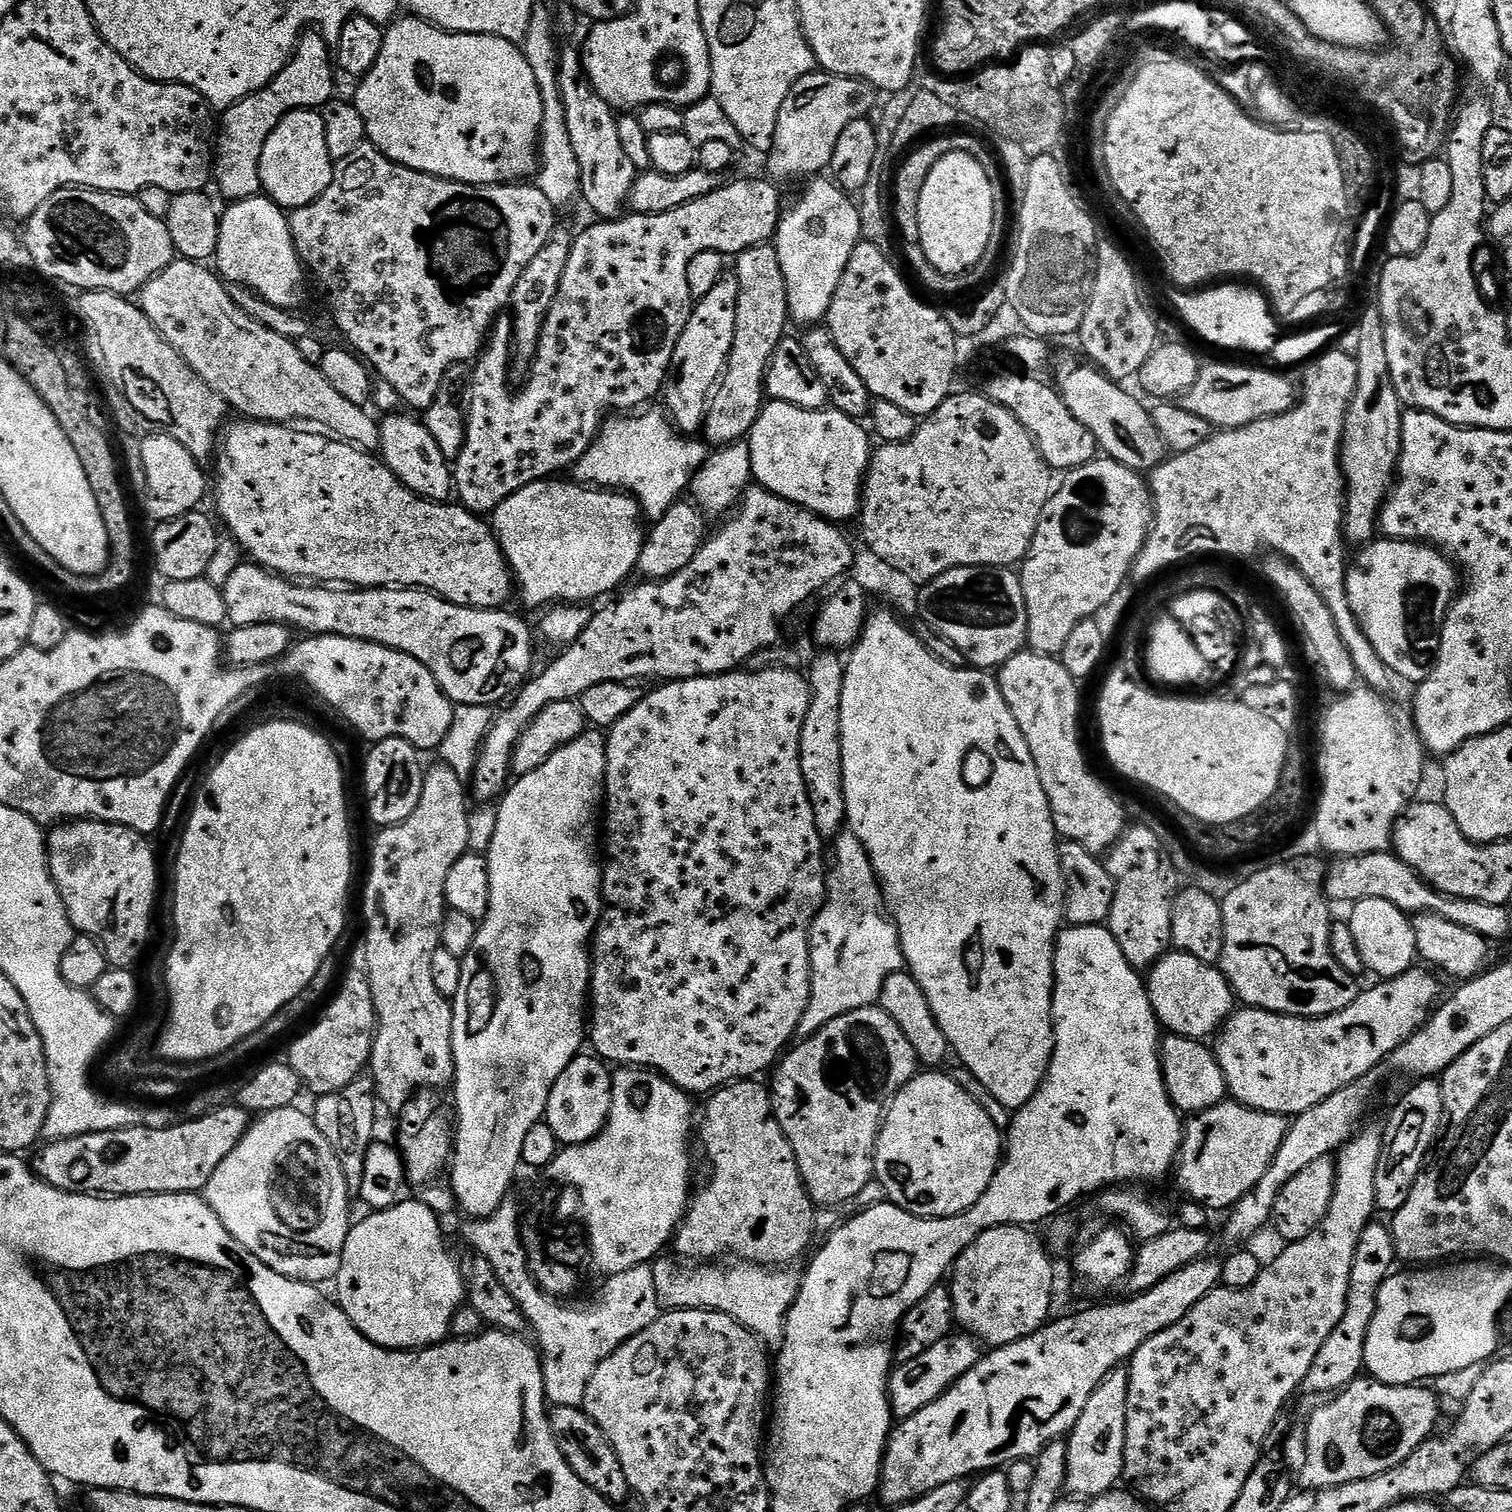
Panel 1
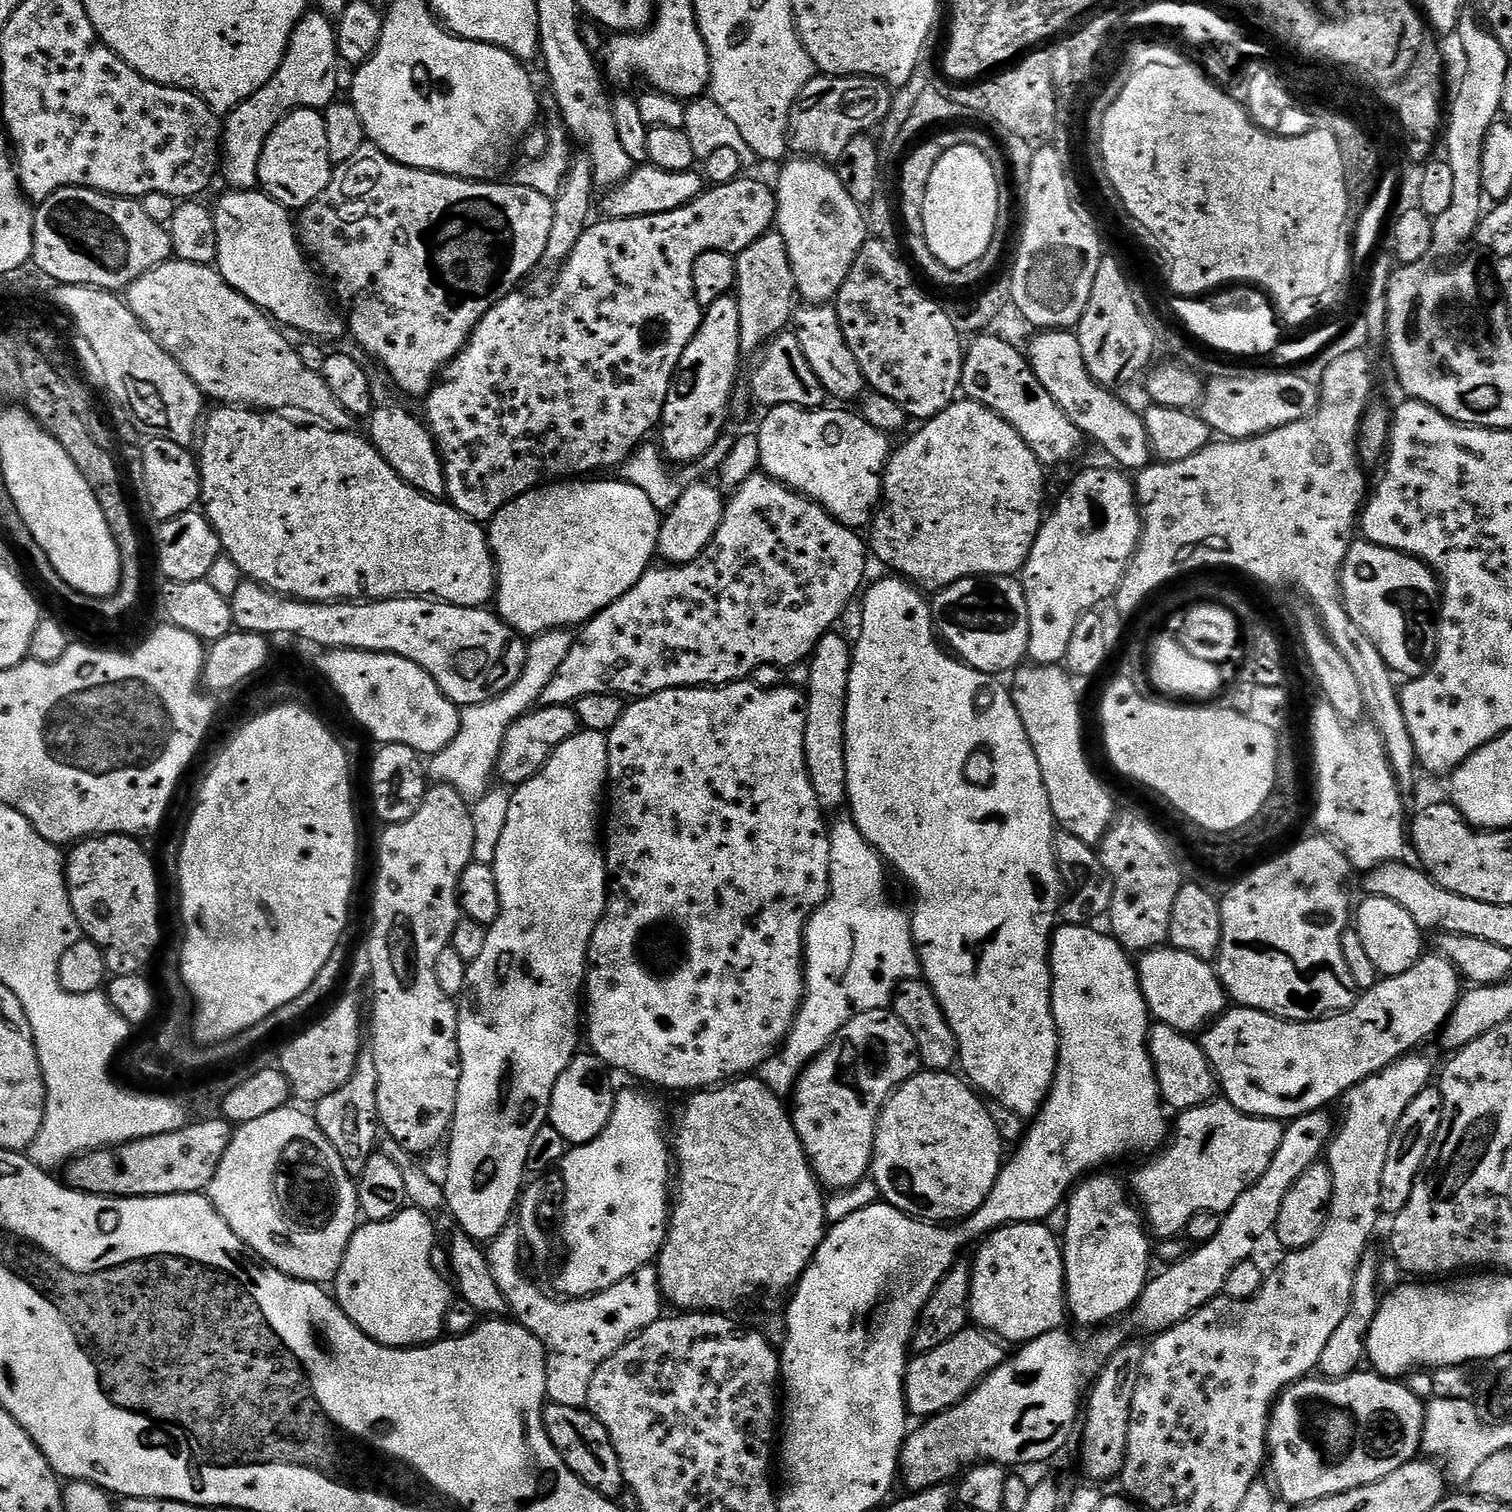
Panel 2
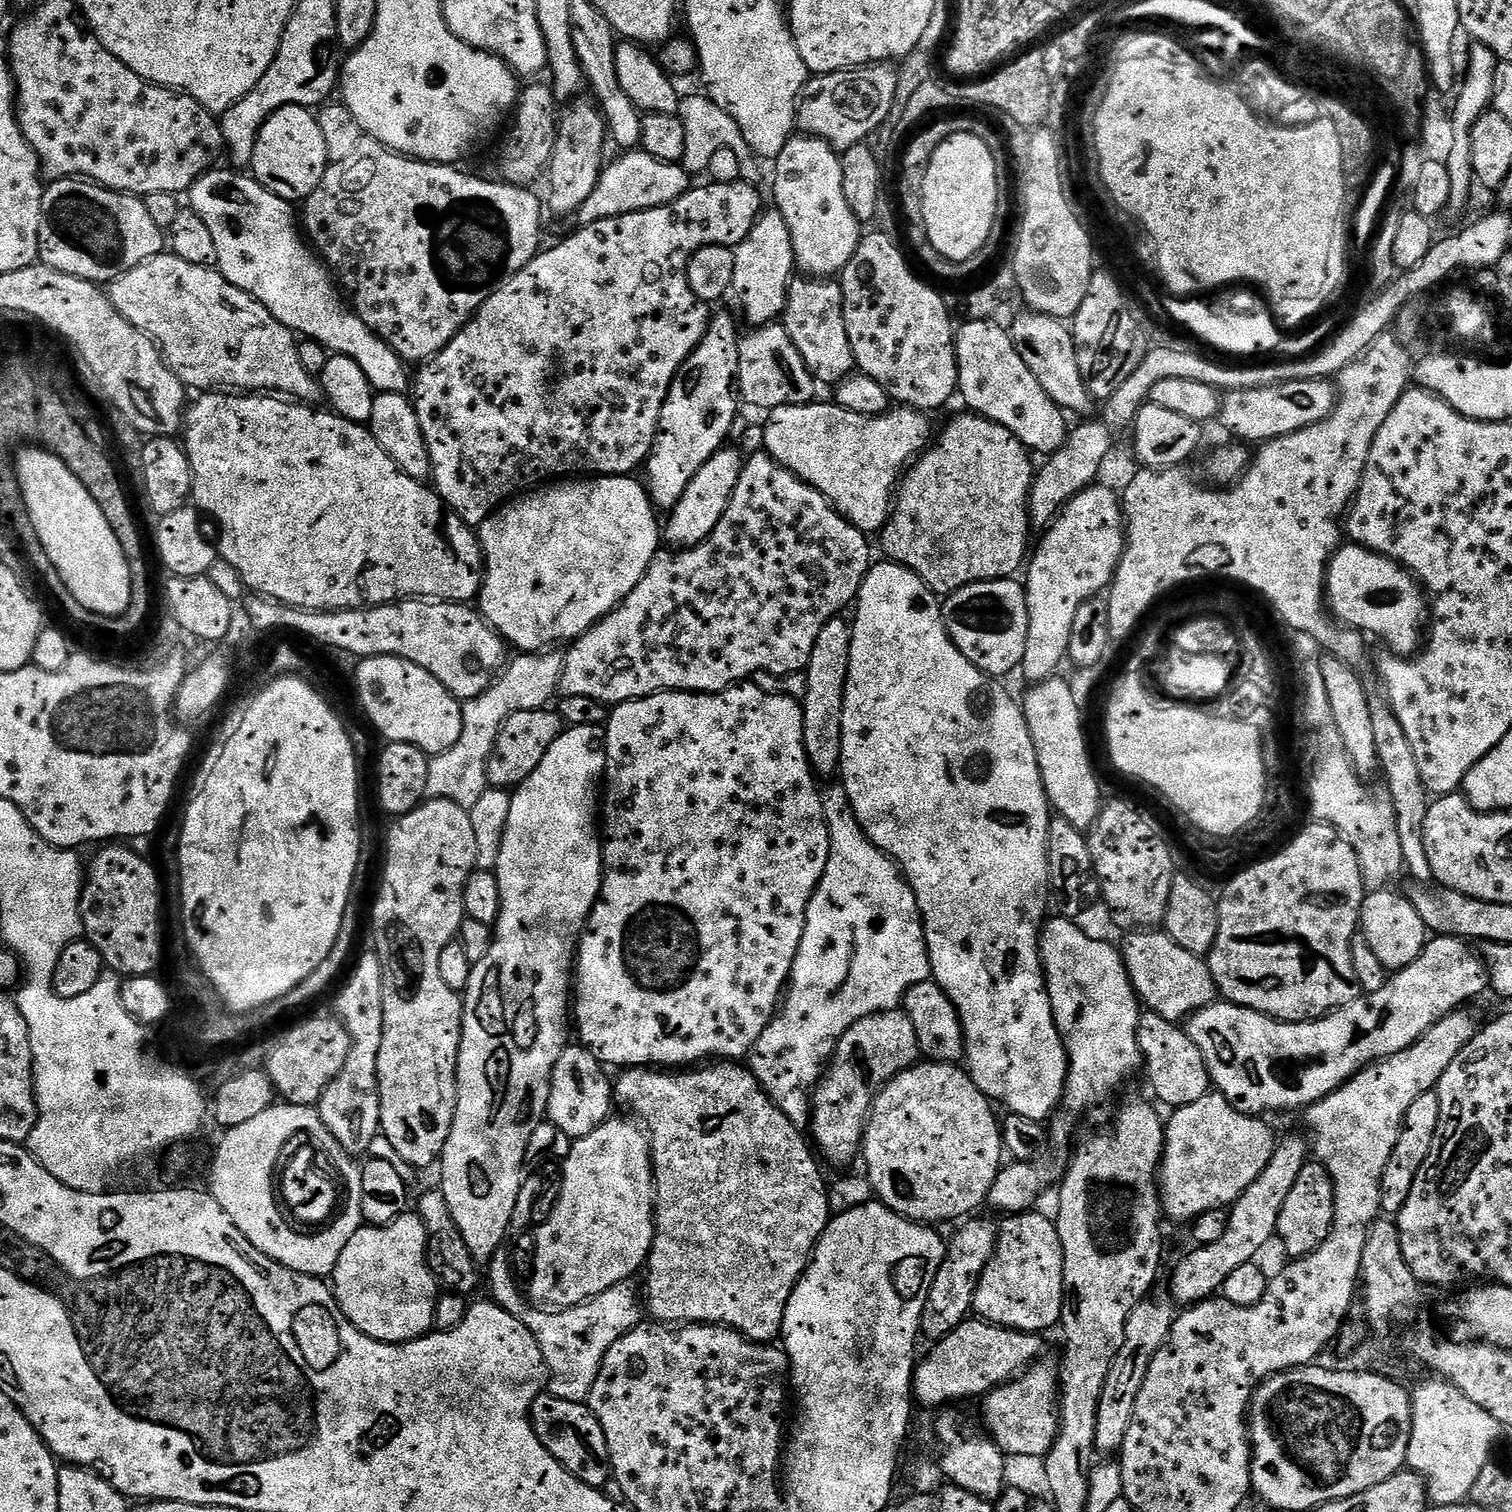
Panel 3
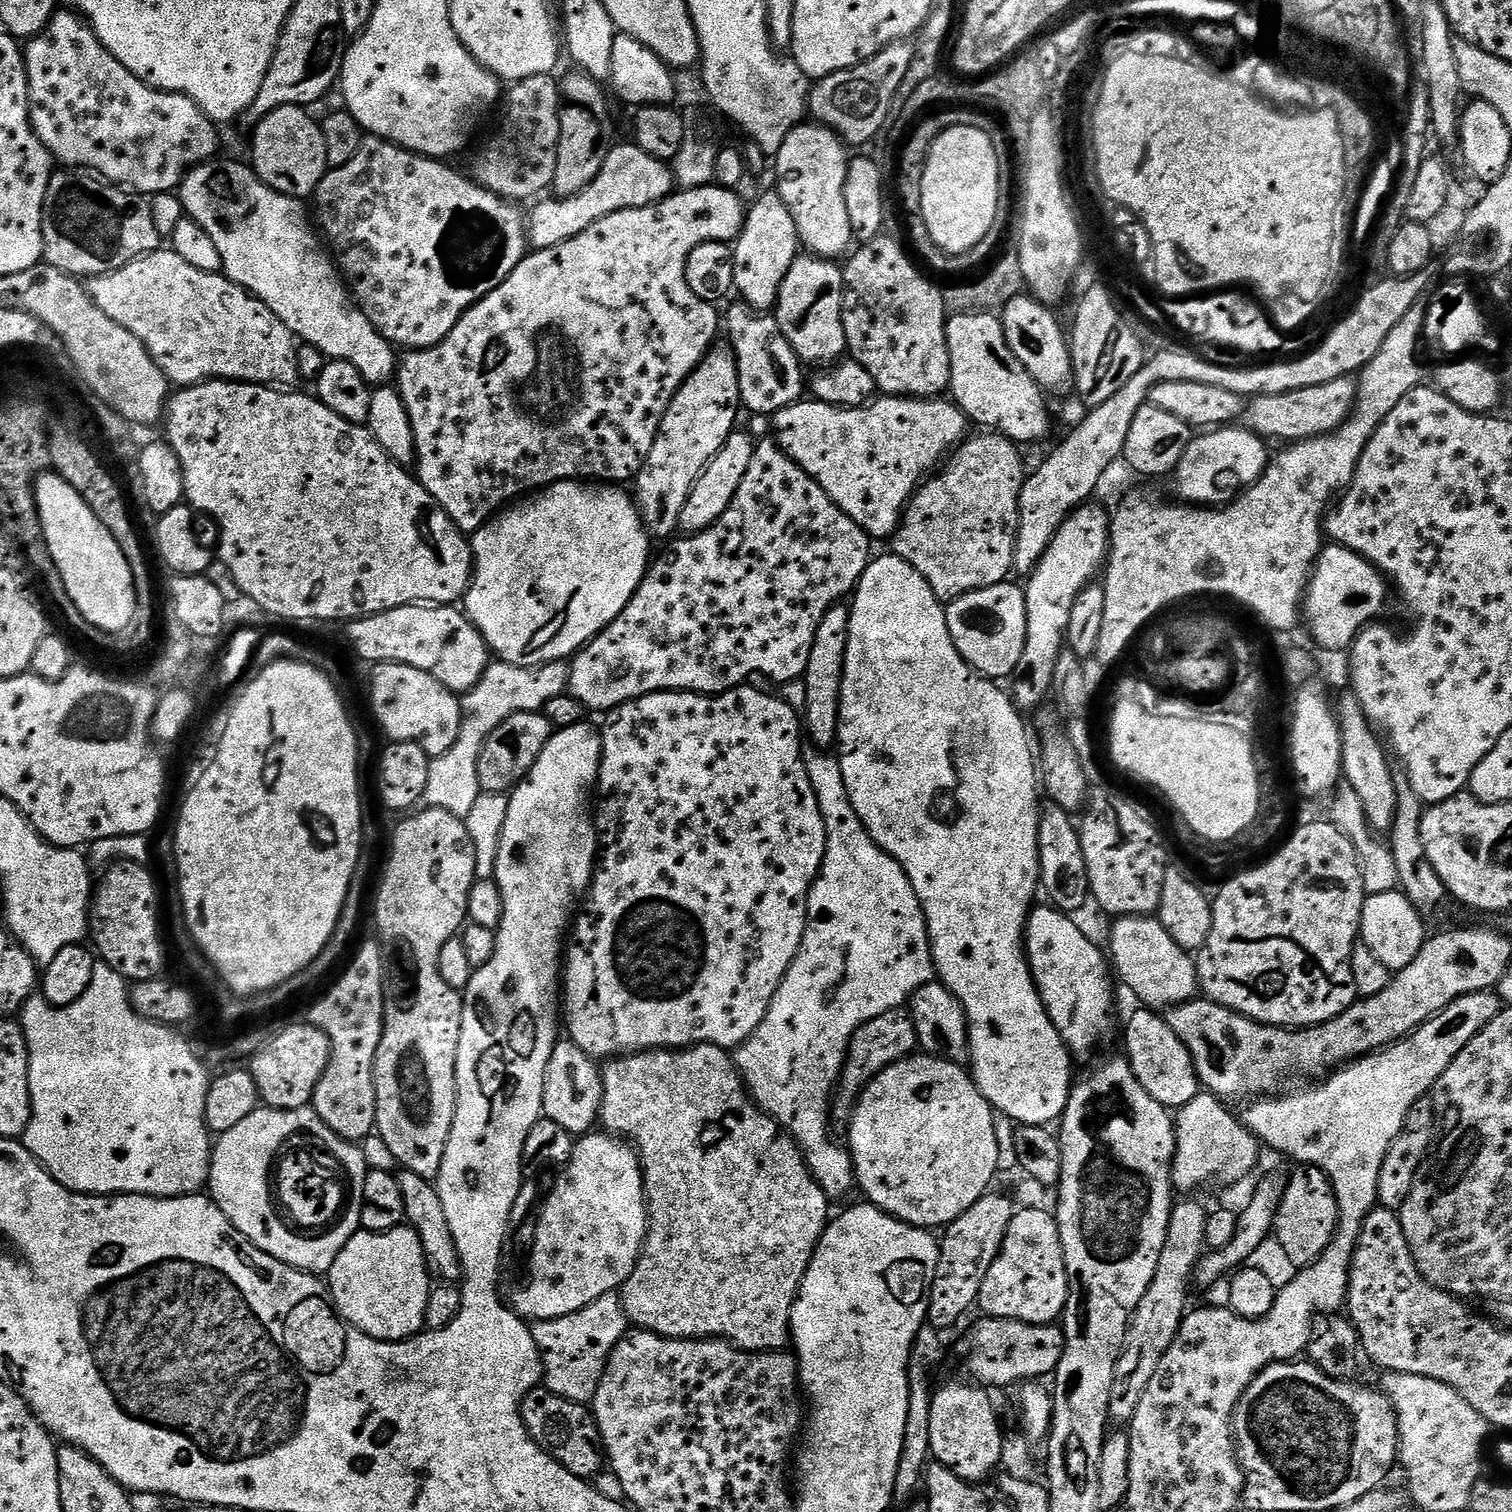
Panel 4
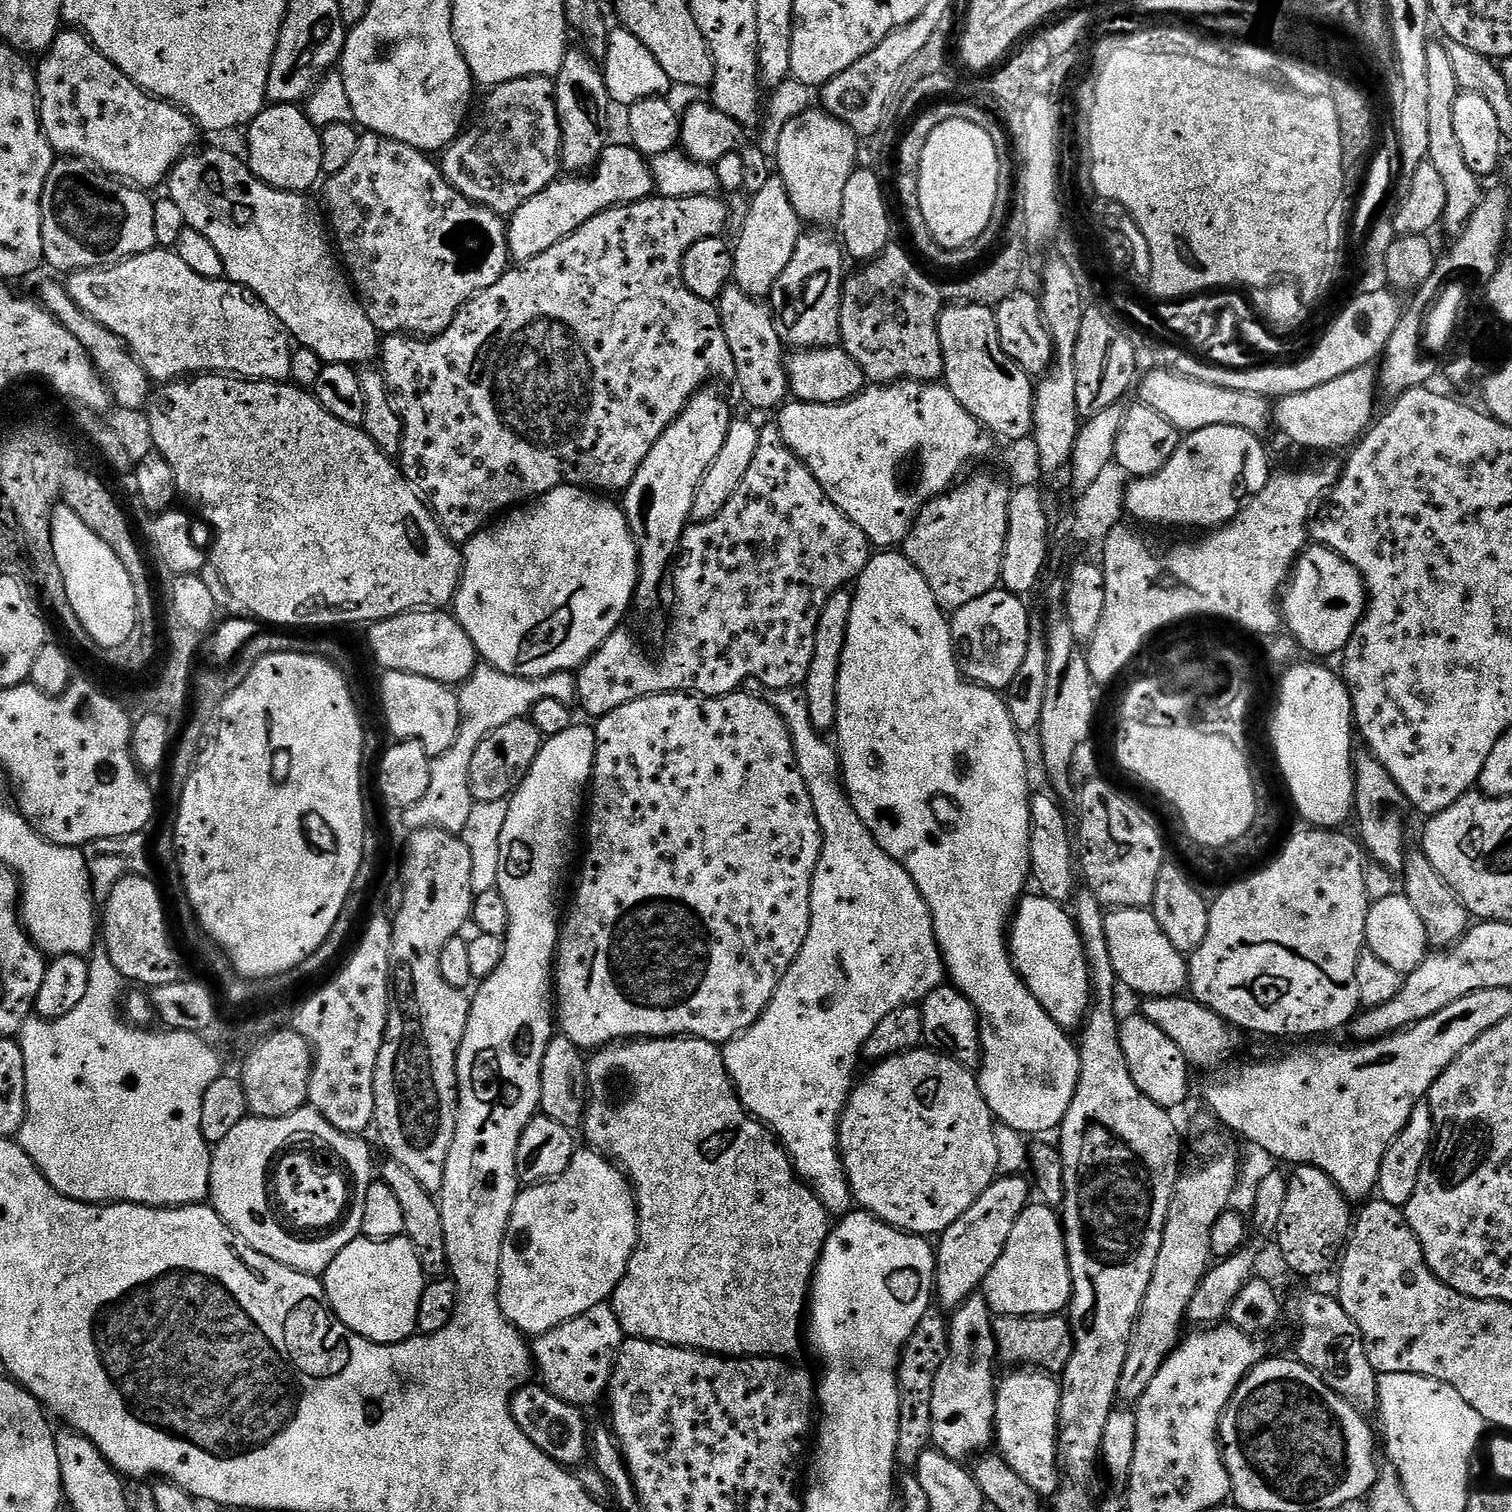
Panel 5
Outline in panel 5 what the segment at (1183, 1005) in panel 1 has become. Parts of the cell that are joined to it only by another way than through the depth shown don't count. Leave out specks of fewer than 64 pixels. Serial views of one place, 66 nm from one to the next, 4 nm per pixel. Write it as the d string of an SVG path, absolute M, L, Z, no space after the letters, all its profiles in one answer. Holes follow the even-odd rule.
M1113 908L1104 917L1106 926L1106 946L1110 950L1110 962L1116 971L1116 979L1125 984L1140 998L1149 996L1179 996L1188 988L1188 961L1185 953L1178 951L1174 942L1166 938L1162 926L1158 926L1156 916L1148 908Z

